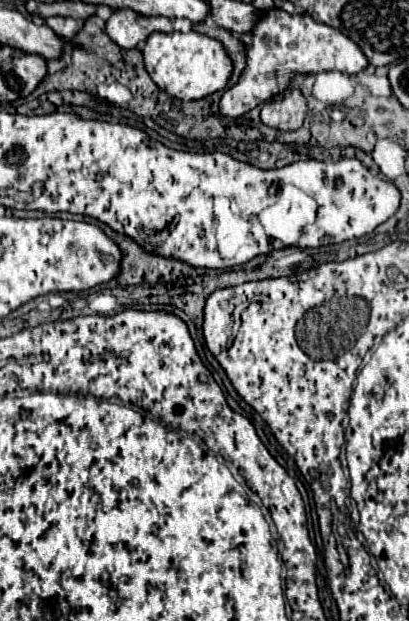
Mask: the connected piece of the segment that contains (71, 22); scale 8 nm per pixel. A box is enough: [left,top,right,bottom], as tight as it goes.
[45,17,79,41]

